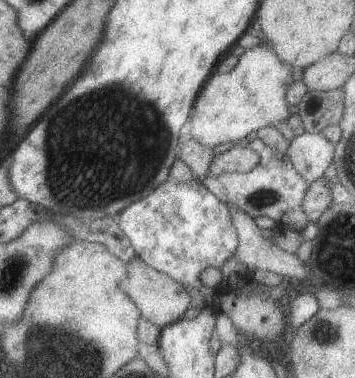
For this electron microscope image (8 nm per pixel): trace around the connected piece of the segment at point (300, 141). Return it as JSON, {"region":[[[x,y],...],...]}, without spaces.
{"region":[[[304,133],[302,136],[295,136],[286,155],[296,172],[308,184],[312,184],[314,180],[324,177],[333,162],[334,154],[335,146],[321,133]]]}

